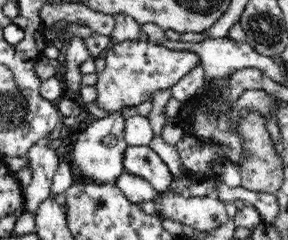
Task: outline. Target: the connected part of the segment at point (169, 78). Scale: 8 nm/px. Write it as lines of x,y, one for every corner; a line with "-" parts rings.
140,40
122,41
105,51
105,68
97,74
95,104
109,113
121,111
127,106
138,106
152,97
160,89
170,89
193,67
201,64
201,59
191,51
172,51
162,44
145,43

